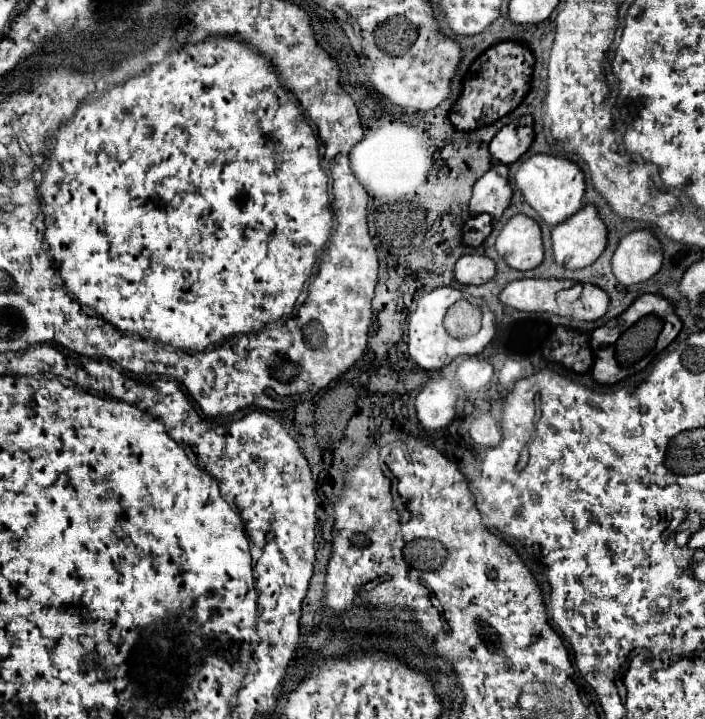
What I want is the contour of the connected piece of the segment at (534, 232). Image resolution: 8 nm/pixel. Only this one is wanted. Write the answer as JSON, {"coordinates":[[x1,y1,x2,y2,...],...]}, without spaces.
{"coordinates":[[517,214,503,226,495,248,511,268,531,270,543,262,541,228,533,218]]}

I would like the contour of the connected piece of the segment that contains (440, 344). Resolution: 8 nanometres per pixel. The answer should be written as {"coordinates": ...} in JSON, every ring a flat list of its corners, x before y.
{"coordinates":[[441,286,435,288,431,292,427,292,421,300,417,310,409,316,409,354,411,358,423,368,423,370,439,370,443,366,447,366,451,360,455,360,457,356,475,356,481,354,483,348,491,342,491,338,495,336,495,314,485,308,483,312,483,326,477,334,469,336,469,338,453,338,445,328,443,328,443,316,447,314,449,306,455,304,457,300,461,300,461,294,465,294,463,290,451,288,451,286]]}

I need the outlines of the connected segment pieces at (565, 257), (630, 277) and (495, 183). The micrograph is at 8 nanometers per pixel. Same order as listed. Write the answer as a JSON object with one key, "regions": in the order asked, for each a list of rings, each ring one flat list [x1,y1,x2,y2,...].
{"regions":[[[593,204,583,206,577,214,551,230,557,264,579,270,591,266,607,246,607,226]],[[635,230,621,238,611,264,613,274,623,286,639,284,659,272,663,250,651,230]],[[495,164,487,174,483,174,473,186,471,214,491,214,495,220,501,218,503,210,509,206,513,196,509,184,509,168,505,164]]]}

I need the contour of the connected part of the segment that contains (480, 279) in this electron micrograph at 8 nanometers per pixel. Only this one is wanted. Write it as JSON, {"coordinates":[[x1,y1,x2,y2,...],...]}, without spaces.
{"coordinates":[[467,254,457,260,455,276,463,284,485,284,495,276,495,262,483,254]]}

